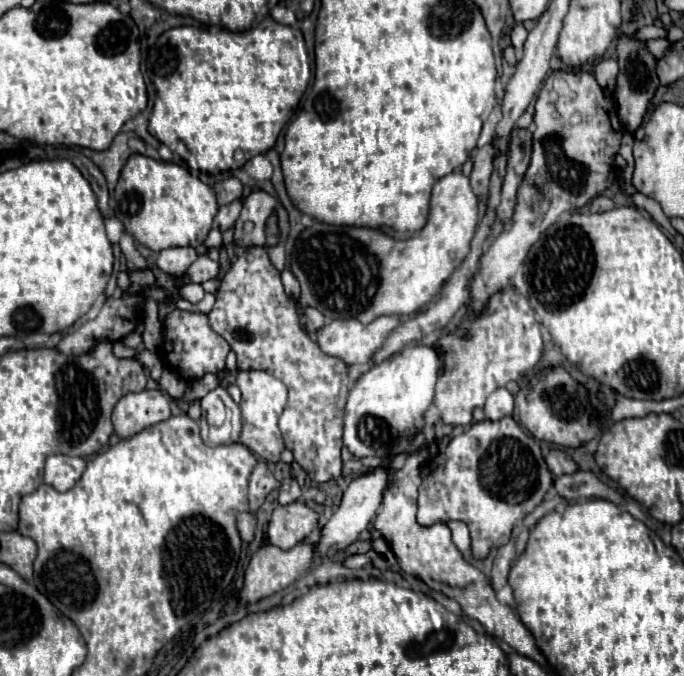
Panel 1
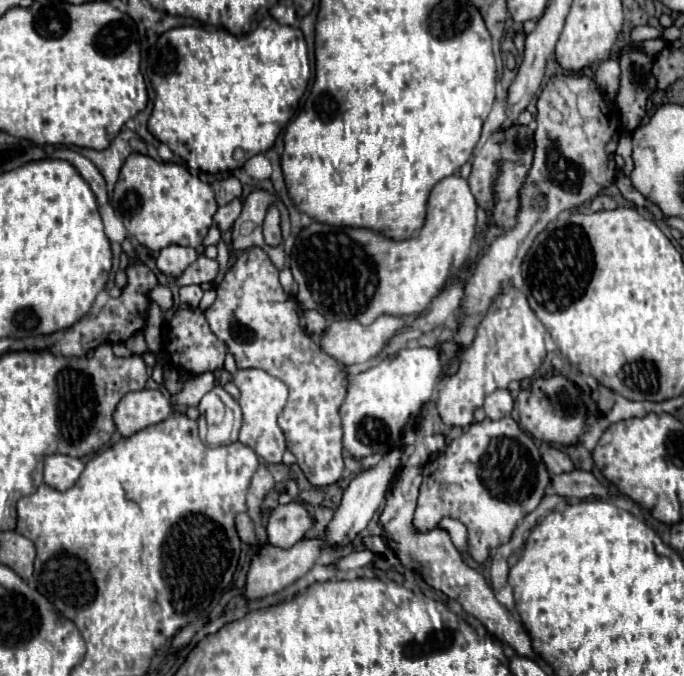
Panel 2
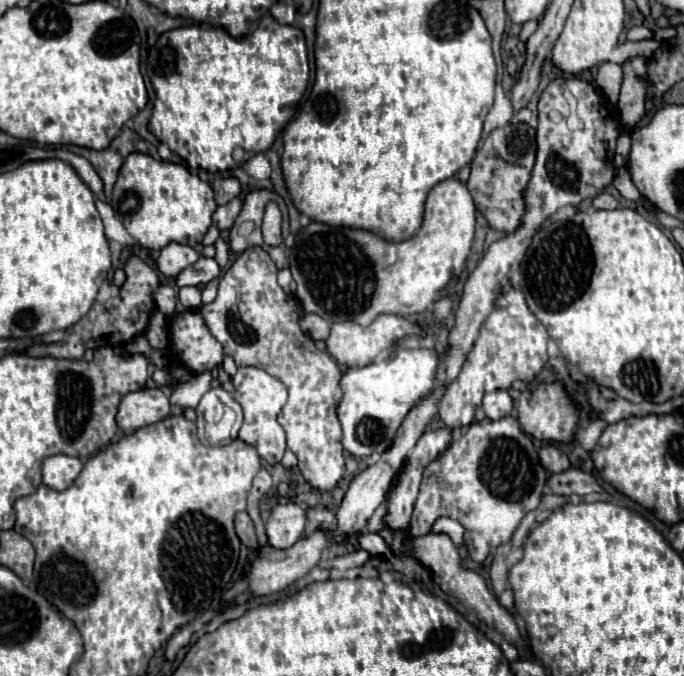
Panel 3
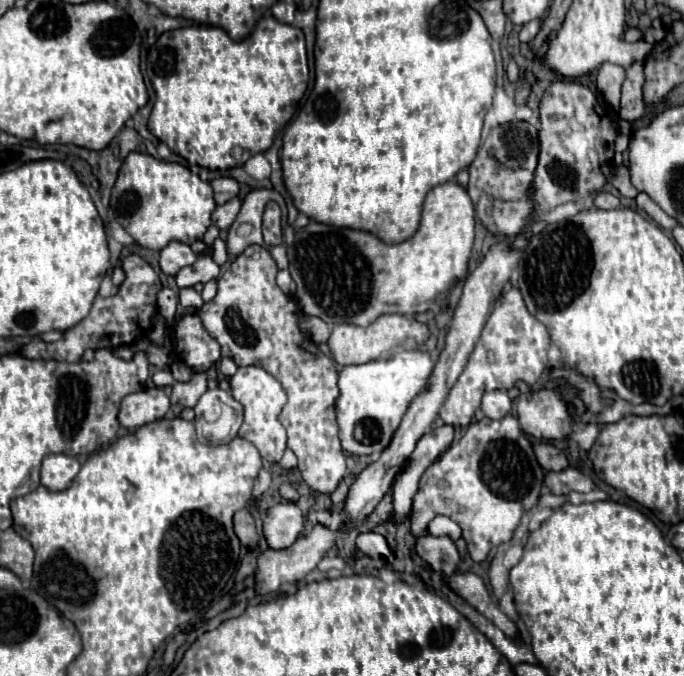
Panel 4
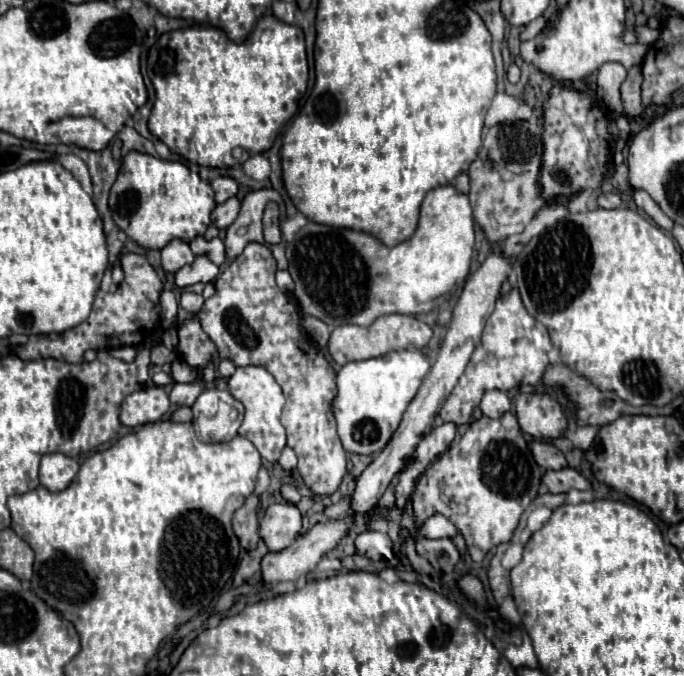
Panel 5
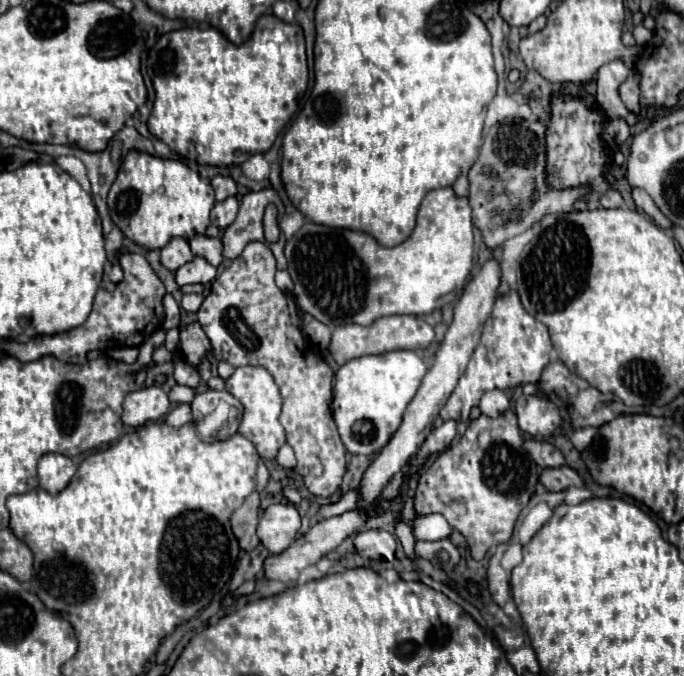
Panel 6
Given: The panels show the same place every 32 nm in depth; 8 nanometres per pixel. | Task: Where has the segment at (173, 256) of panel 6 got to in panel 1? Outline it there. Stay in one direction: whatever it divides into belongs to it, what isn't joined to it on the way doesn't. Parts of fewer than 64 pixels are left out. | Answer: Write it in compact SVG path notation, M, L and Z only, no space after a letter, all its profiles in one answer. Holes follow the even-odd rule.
M166 248L160 252L156 264L162 272L170 274L170 276L182 276L188 266L198 258L194 248Z

